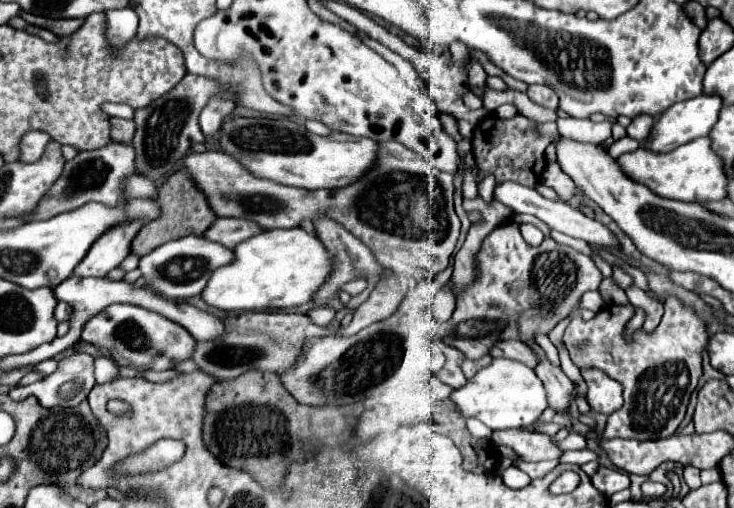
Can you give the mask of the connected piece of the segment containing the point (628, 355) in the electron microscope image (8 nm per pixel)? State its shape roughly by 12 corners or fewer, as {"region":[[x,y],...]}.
{"region":[[670,296],[624,344],[632,304],[576,316],[578,368],[624,386],[606,438],[668,438],[702,376],[708,328]]}

